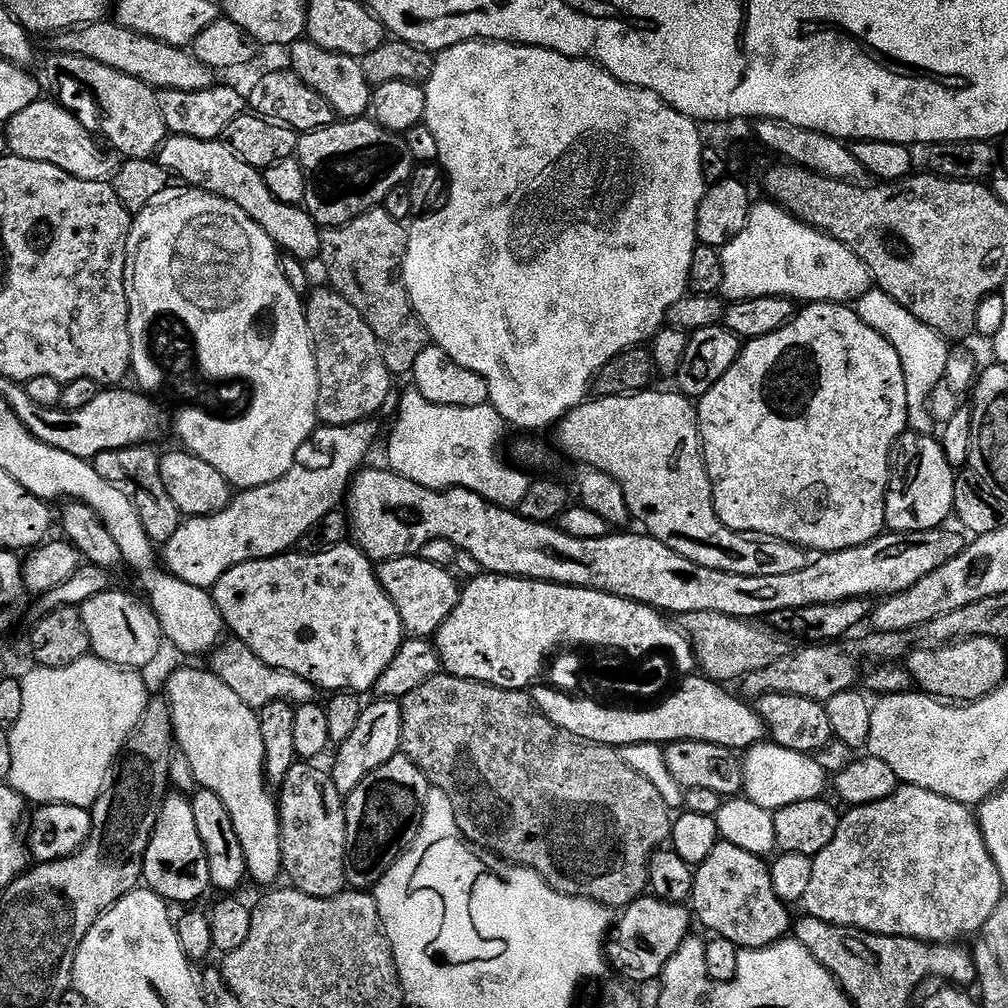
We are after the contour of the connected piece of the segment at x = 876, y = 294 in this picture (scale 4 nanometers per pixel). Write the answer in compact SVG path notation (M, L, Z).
M873 287L854 304L856 313L876 332L882 333L894 346L898 358L904 367L904 377L908 387L908 419L917 424L917 429L928 430L934 421L929 415L932 392L945 379L947 374L947 358L950 351L949 341L939 336L933 328L926 326L906 306L902 306L890 294L881 288Z

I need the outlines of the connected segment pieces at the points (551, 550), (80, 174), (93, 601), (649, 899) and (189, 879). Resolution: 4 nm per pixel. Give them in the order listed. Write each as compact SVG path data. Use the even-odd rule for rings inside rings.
M384 466L365 467L352 481L346 497L346 515L355 547L366 553L373 562L414 556L423 553L423 548L435 540L449 540L453 549L469 551L488 574L521 576L523 580L549 580L552 584L572 584L576 588L596 588L599 592L609 592L611 596L625 596L636 604L646 604L664 614L717 612L737 616L739 620L749 622L764 618L760 616L775 617L784 611L800 612L819 604L840 603L857 598L883 598L905 592L916 582L922 582L922 578L926 578L928 574L934 574L934 570L938 570L940 566L946 566L946 562L950 562L966 547L966 540L956 532L948 532L949 530L888 532L857 548L817 555L802 570L794 570L794 574L735 576L722 570L698 566L690 562L690 558L682 558L682 554L670 550L670 546L647 534L574 538L552 524L535 524L520 515L519 511L490 504L476 492L465 488L437 490L418 486L418 482L400 476Z
M41 98L26 106L6 125L8 152L18 158L30 158L34 162L50 162L66 174L83 180L108 180L113 175L114 164L100 153L98 145L92 141L84 124L72 112L67 112L60 104L51 104Z
M109 590L90 598L79 606L80 617L90 638L91 655L99 660L117 664L119 668L144 670L156 660L162 645L160 622L139 595ZM140 599L140 600L139 600Z
M645 894L629 904L623 909L621 916L624 917L621 920L619 917L618 926L608 933L606 960L611 967L613 964L625 976L621 976L625 981L633 985L640 984L651 976L652 979L659 977L682 946L682 942L688 939L688 927L694 924L693 917L684 904L671 904L651 894Z
M169 795L158 818L158 826L150 838L150 846L144 855L143 883L166 901L192 906L207 894L212 884L208 859L204 853L202 838L198 838L198 826L194 826L194 810L187 799Z

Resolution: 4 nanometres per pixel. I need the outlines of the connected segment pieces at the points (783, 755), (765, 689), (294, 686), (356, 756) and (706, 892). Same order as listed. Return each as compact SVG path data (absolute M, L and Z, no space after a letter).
M763 740L745 751L744 796L756 806L767 812L775 813L782 806L790 806L800 801L821 799L826 784L830 782L827 772L816 758L809 753L786 750L781 744L772 740Z
M820 642L816 648L800 648L789 651L774 666L766 666L762 670L754 670L744 677L743 695L748 698L759 698L769 694L794 694L802 698L827 702L834 694L851 692L857 687L856 679L861 679L860 664L844 648L836 648L835 643Z
M232 638L221 643L220 647L211 653L211 660L211 671L215 672L222 682L226 682L226 686L230 686L230 690L234 690L234 694L238 694L238 698L242 698L242 702L246 702L246 706L251 708L261 710L270 706L271 703L282 701L299 706L311 704L317 699L316 685L290 670L272 668L268 664L264 664L262 658L253 654L250 646L246 646L241 640Z
M383 698L373 699L373 704L363 709L360 713L358 726L354 726L354 734L346 738L346 742L340 744L336 749L336 761L330 767L330 775L334 786L341 794L353 792L378 766L390 762L401 751L402 745L402 710L395 700Z
M723 842L716 844L710 858L695 869L690 908L710 933L728 939L740 950L769 948L785 939L794 924L794 916L788 913L789 905L775 890L769 865L761 857Z

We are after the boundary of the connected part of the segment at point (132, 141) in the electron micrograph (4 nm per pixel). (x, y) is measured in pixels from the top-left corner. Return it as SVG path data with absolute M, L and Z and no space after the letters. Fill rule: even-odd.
M53 55L52 68L64 76L73 76L80 84L85 84L96 95L104 121L100 128L104 136L121 152L121 157L129 160L150 160L159 153L170 133L162 118L160 98L157 89L150 87L130 74L122 74L102 62L94 62L81 56Z

